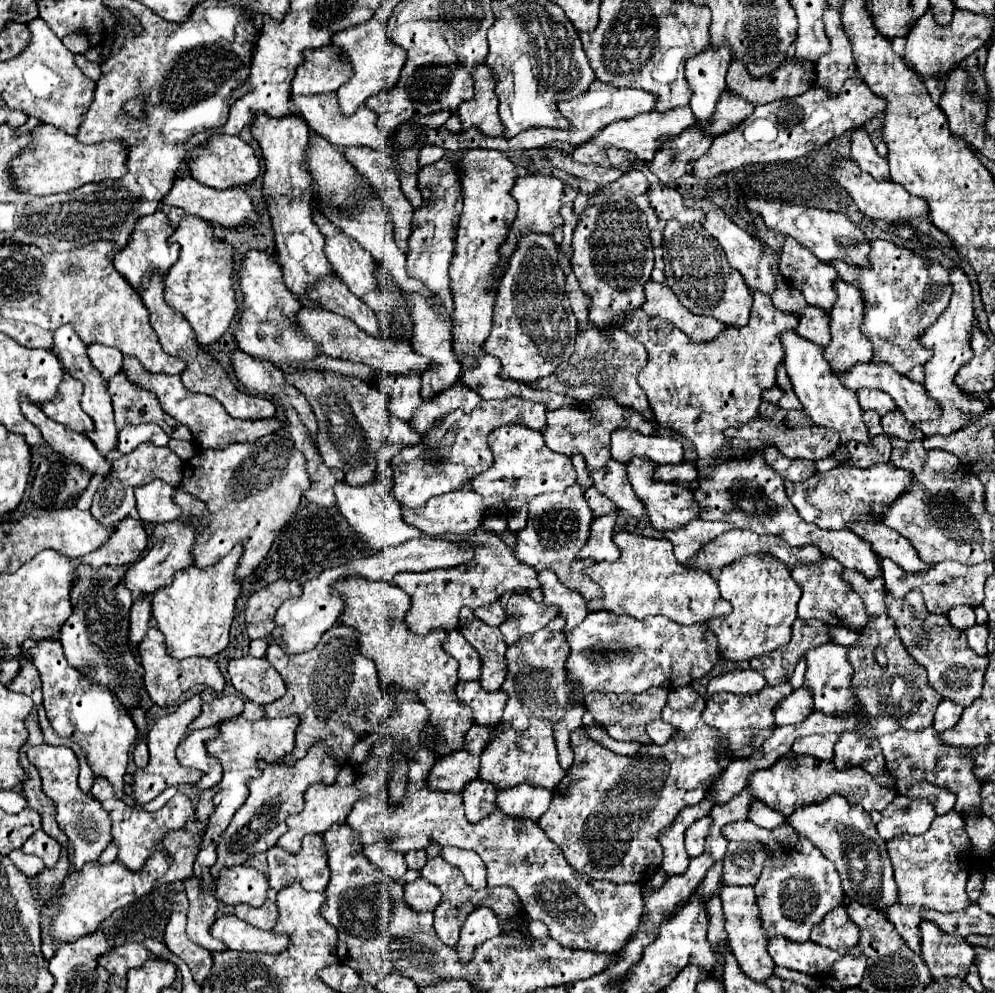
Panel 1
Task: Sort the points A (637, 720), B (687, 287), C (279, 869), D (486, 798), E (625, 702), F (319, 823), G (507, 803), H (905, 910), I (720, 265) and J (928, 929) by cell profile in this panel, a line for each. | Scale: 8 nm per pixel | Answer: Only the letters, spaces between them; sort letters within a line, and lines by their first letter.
A E
B I
C
D
F
G
H
J

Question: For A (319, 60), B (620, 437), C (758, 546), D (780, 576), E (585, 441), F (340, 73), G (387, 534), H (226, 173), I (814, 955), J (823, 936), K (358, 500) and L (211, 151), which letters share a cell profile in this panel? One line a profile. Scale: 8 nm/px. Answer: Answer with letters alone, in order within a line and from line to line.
A F
B
C
D
E
G K
H L
I
J

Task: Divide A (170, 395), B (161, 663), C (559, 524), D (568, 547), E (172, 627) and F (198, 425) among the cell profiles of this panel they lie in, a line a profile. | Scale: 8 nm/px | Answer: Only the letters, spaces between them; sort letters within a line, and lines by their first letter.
A F
B
C D
E

